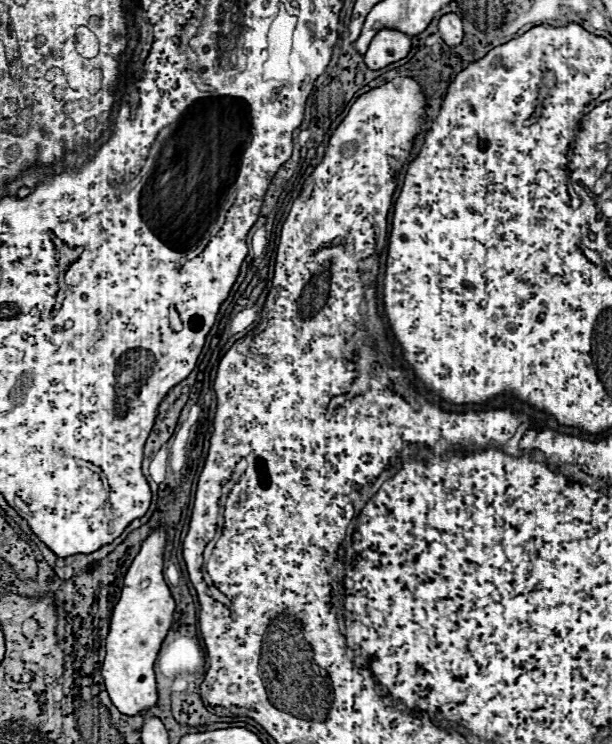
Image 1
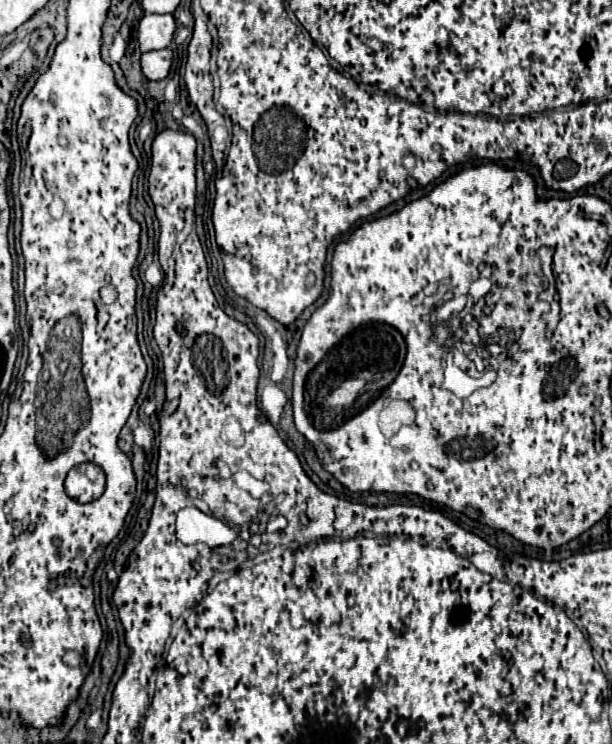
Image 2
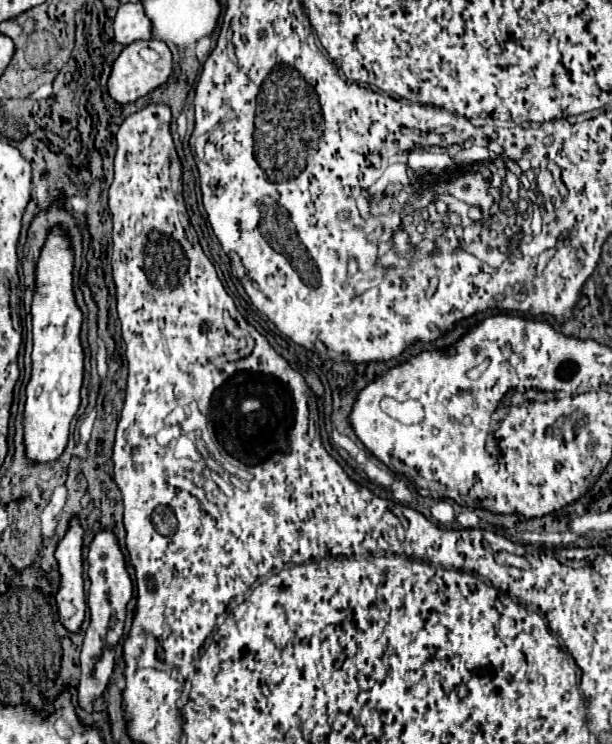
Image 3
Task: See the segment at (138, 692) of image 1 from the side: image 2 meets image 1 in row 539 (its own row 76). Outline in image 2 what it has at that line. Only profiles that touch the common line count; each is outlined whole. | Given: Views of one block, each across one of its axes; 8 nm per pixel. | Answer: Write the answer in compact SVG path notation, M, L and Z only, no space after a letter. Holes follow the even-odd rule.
M152 50L142 54L142 72L148 80L162 80L168 76L172 64L172 50Z

